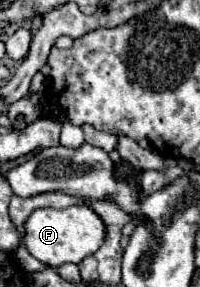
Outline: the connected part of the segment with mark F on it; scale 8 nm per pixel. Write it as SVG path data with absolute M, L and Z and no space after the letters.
M71 205L67 209L37 209L25 221L23 243L27 251L49 267L61 267L65 263L81 263L87 255L93 255L105 239L105 225L99 215L87 205Z

